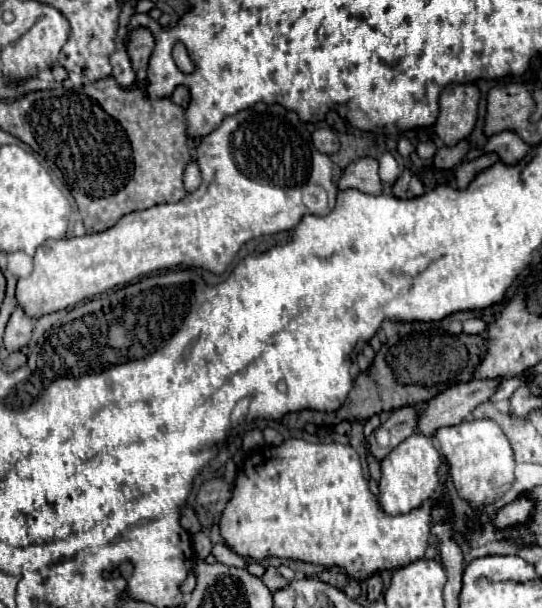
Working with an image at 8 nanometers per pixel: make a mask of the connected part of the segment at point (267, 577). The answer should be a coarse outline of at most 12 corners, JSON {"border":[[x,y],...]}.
{"border":[[273,566],[265,568],[261,580],[271,592],[289,582]]}

